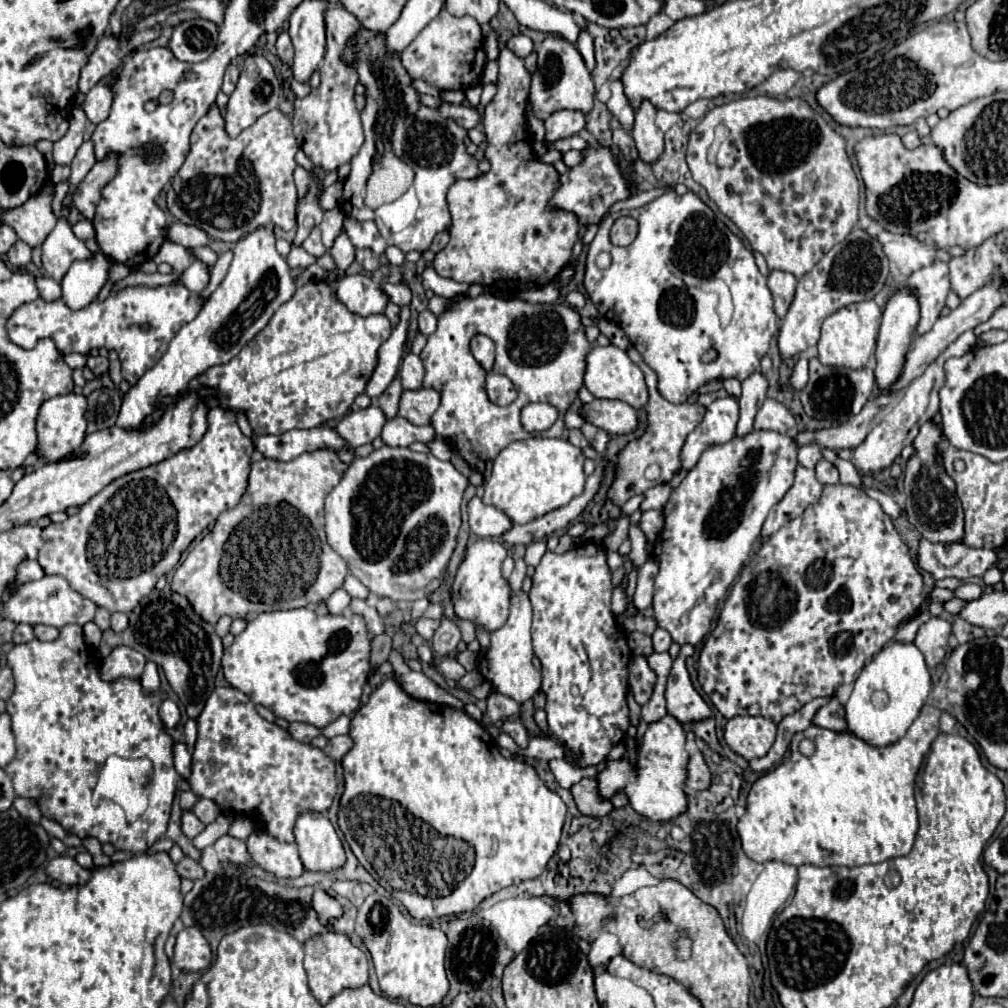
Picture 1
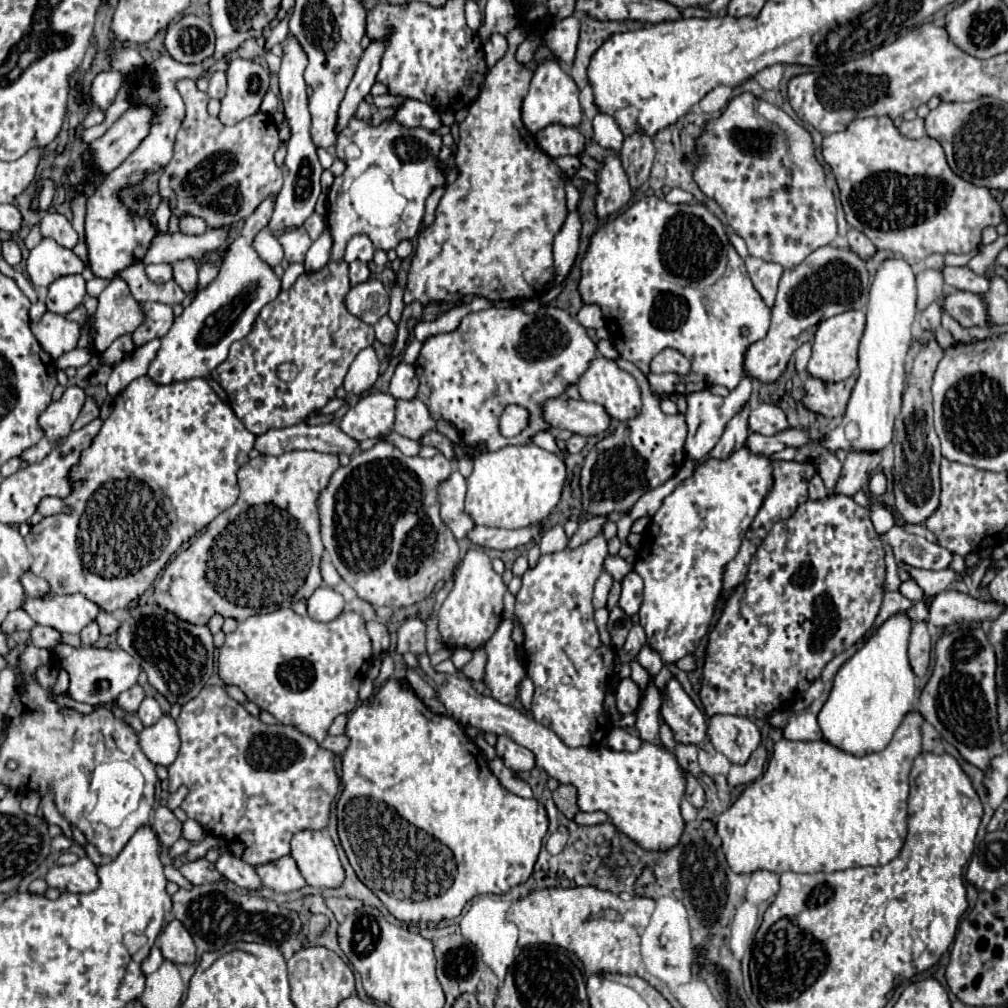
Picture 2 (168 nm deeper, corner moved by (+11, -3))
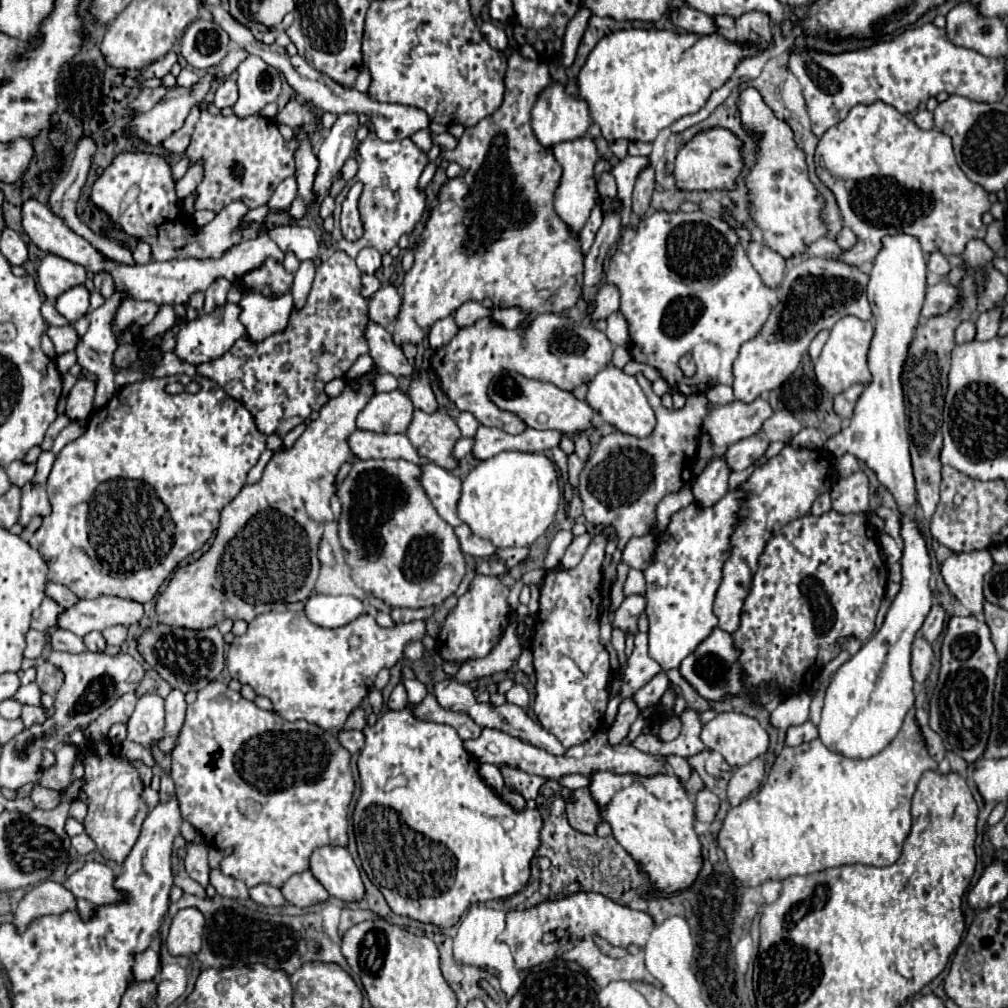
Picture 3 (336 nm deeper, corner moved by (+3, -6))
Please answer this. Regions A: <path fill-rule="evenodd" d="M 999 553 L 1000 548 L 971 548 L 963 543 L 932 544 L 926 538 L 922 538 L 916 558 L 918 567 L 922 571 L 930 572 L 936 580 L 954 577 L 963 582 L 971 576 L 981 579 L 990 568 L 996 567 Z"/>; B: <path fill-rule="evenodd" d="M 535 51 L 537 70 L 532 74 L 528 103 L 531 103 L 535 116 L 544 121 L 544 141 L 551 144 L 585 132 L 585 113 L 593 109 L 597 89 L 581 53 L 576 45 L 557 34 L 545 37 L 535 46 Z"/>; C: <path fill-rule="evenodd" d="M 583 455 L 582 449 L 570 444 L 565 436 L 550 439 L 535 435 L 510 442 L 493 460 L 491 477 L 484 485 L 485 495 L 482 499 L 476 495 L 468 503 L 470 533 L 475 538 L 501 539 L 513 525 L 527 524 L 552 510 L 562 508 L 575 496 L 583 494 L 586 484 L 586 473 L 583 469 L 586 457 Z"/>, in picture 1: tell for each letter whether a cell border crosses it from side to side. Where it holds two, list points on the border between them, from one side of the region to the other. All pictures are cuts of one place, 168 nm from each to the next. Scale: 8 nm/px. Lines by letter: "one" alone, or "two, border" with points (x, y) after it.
A: one
B: two, border (584, 113), (577, 109), (556, 109), (545, 121)
C: two, border (481, 500), (498, 507), (513, 524)

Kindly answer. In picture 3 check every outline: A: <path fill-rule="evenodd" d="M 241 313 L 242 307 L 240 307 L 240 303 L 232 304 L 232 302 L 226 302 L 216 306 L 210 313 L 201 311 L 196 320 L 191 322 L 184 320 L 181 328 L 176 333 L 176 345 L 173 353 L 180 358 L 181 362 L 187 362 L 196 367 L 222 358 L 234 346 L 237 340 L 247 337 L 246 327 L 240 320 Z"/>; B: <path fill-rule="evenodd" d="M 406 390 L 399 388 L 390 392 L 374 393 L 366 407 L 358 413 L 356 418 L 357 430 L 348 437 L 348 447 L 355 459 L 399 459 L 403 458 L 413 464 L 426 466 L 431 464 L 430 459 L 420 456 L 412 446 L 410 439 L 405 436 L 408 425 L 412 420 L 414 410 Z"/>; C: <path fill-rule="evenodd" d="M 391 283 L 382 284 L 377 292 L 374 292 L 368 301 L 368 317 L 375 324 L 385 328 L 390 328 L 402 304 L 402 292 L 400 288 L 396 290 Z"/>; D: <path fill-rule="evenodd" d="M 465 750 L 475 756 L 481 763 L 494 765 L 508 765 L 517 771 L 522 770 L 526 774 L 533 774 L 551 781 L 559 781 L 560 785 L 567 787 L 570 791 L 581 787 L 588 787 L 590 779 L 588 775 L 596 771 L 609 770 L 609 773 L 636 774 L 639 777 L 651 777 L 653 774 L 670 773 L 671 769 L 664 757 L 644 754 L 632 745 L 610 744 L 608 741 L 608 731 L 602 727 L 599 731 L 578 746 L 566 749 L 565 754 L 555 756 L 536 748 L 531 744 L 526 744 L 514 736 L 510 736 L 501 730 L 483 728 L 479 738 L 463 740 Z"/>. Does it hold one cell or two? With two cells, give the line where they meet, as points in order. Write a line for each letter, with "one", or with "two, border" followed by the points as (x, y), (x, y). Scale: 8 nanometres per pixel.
A: one
B: two, border (357, 429), (365, 429), (377, 433), (404, 434)
C: one
D: two, border (587, 776), (580, 773), (572, 773), (562, 776), (558, 780)

